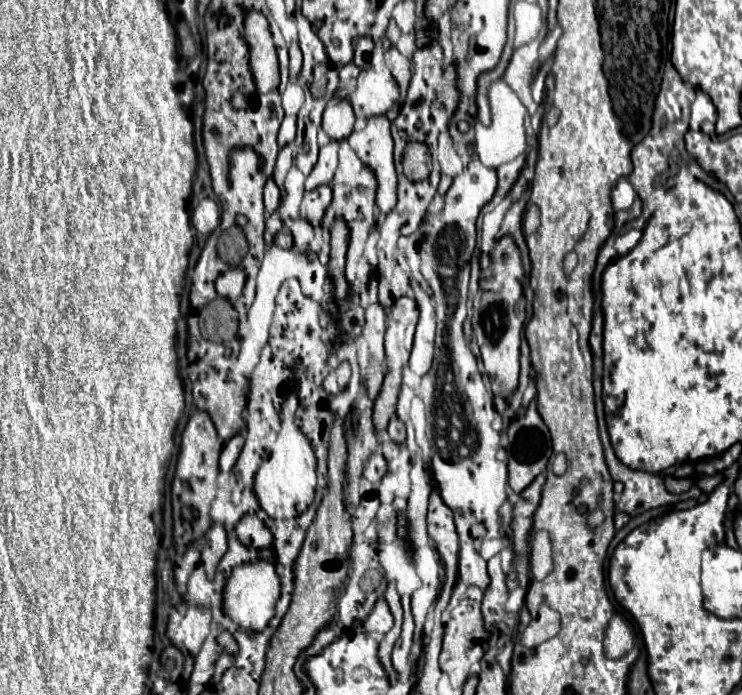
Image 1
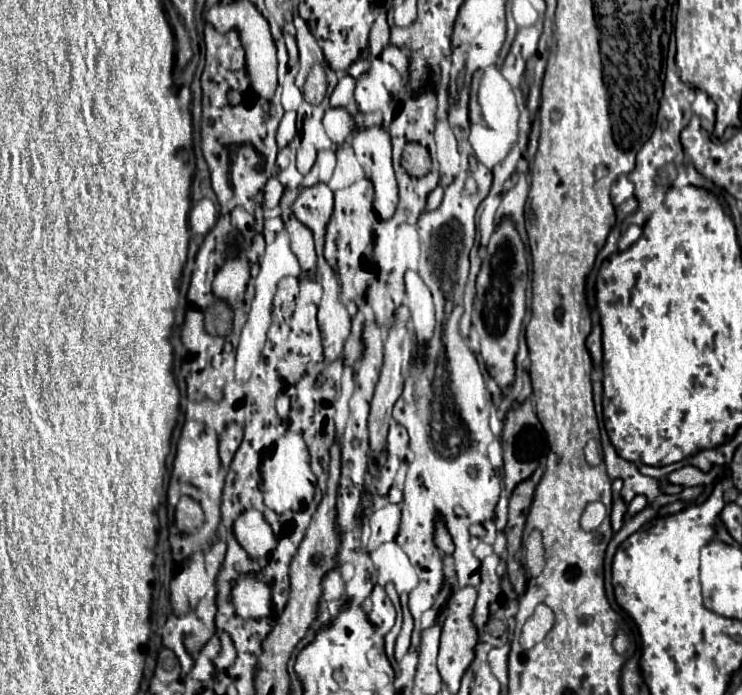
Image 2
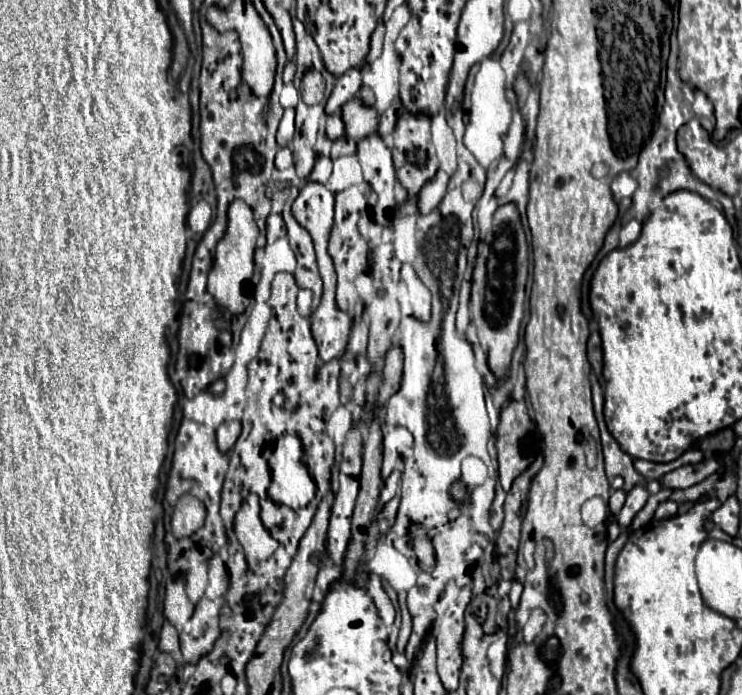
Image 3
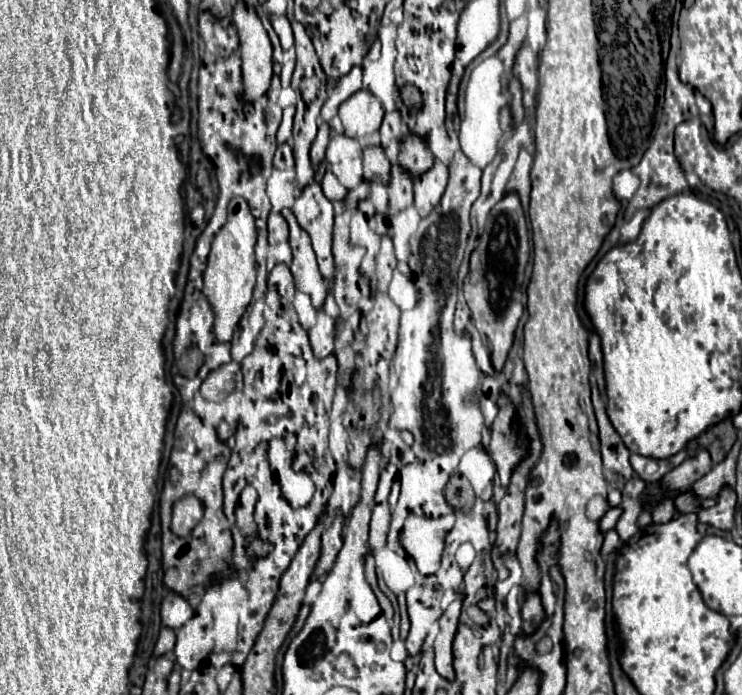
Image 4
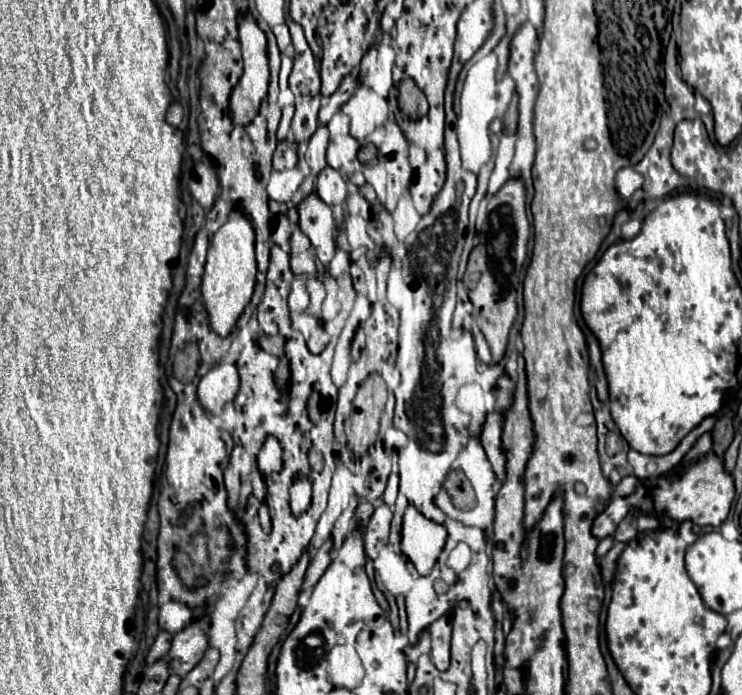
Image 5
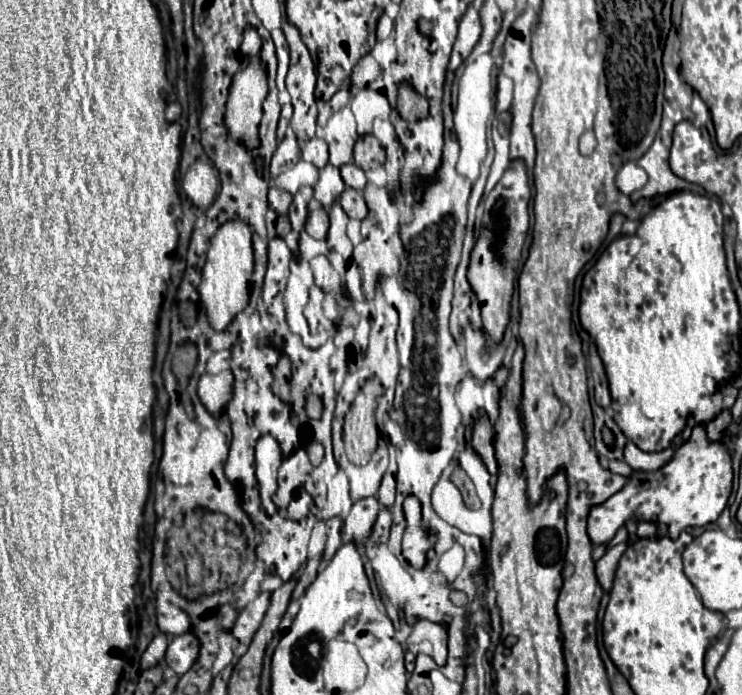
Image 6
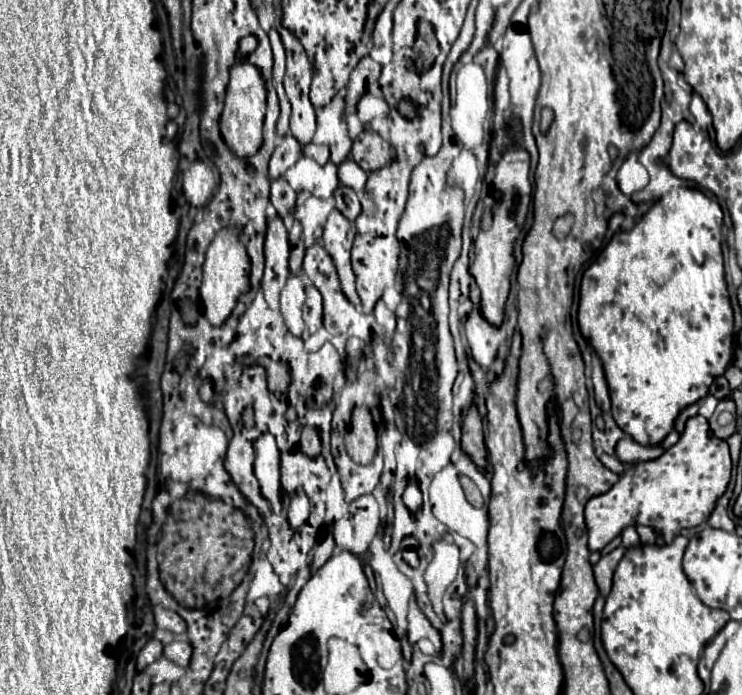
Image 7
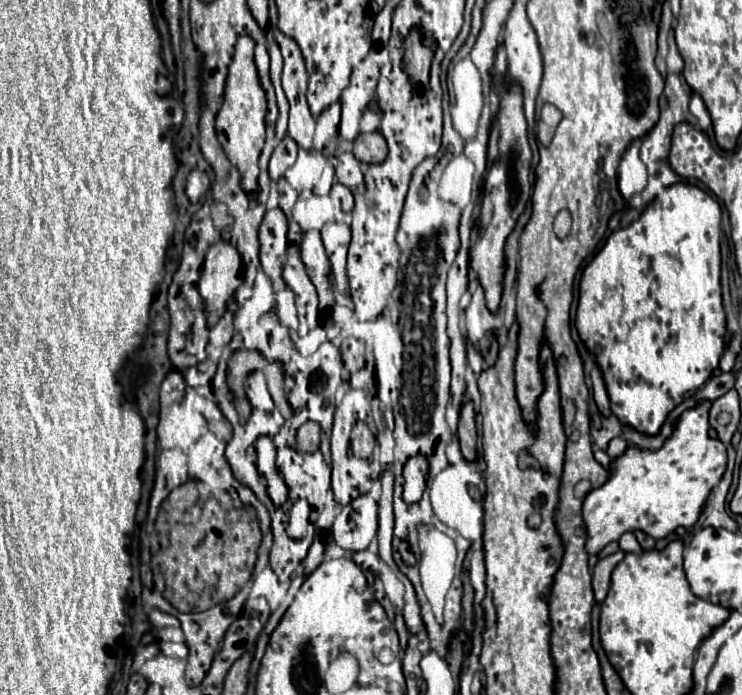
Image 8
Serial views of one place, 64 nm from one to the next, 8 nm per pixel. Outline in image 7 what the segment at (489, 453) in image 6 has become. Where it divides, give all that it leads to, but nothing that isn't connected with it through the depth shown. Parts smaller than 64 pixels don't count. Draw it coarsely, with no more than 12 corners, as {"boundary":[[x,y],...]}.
{"boundary":[[476,404],[462,422],[462,450],[488,468],[484,426]]}

